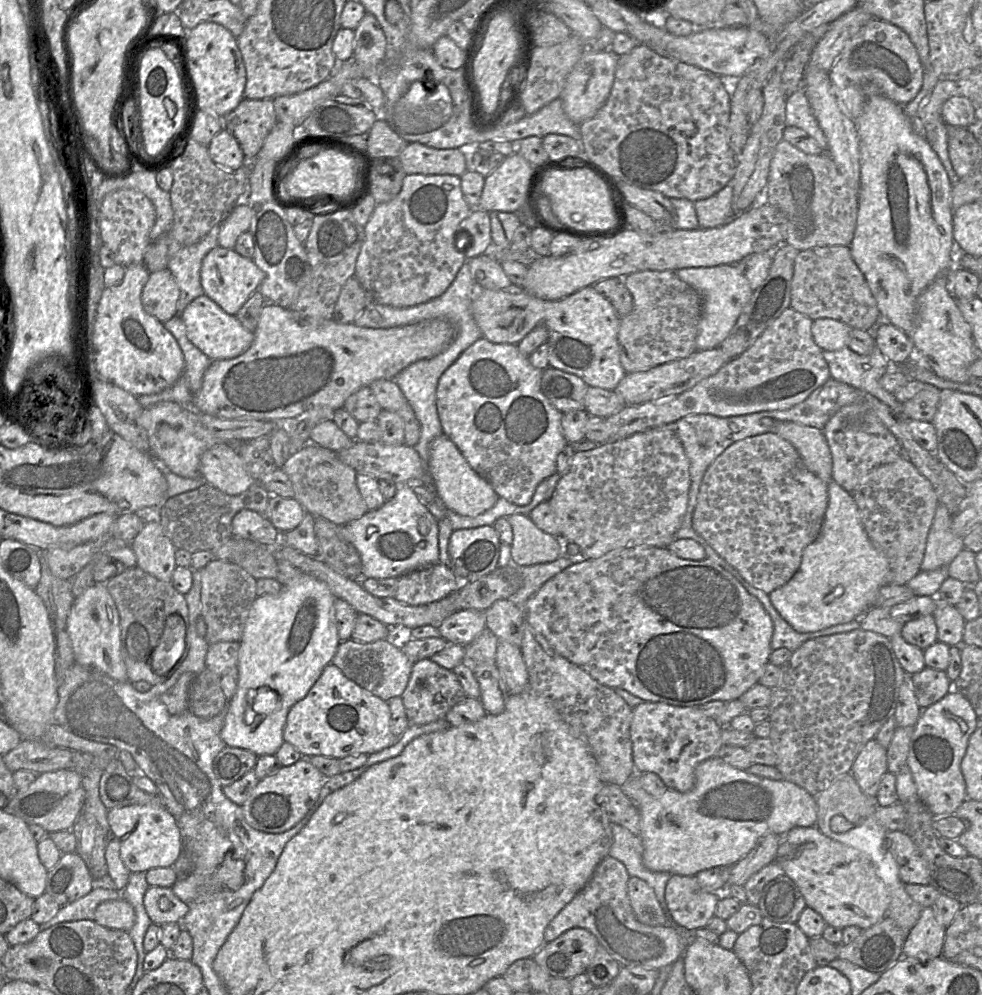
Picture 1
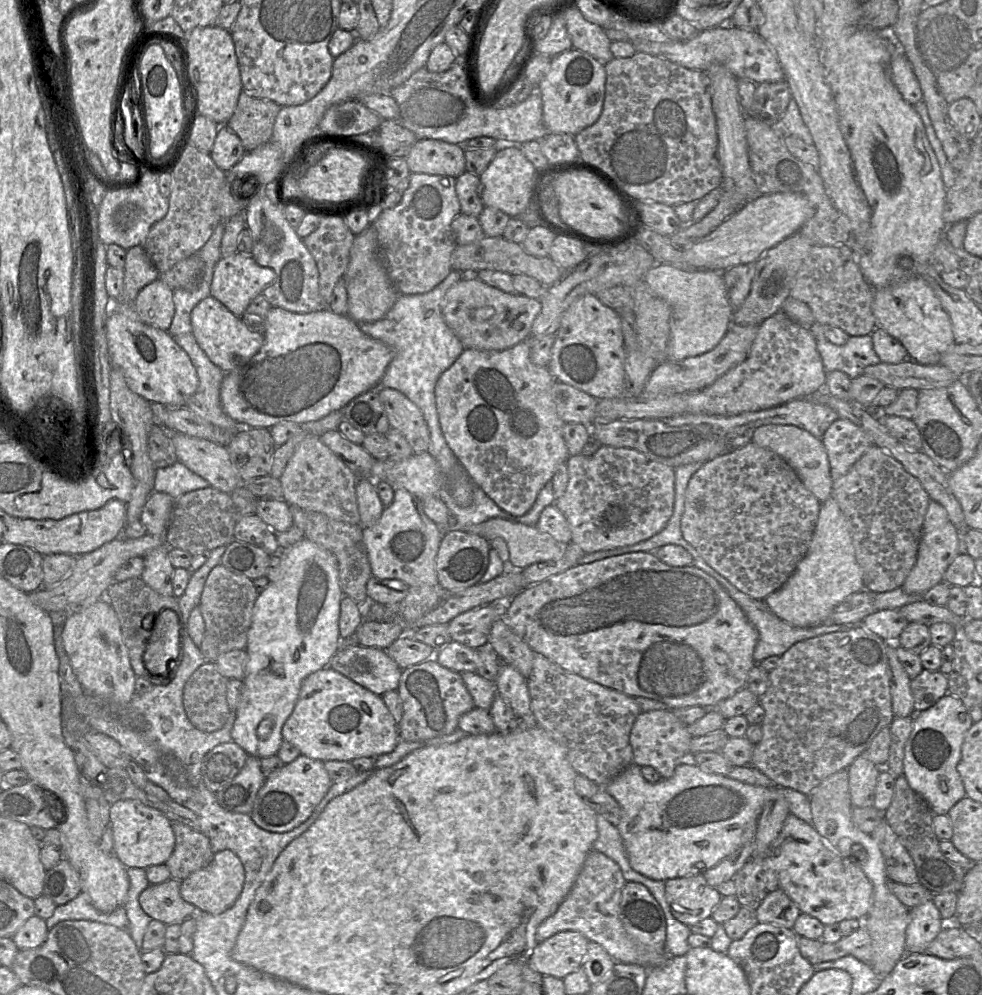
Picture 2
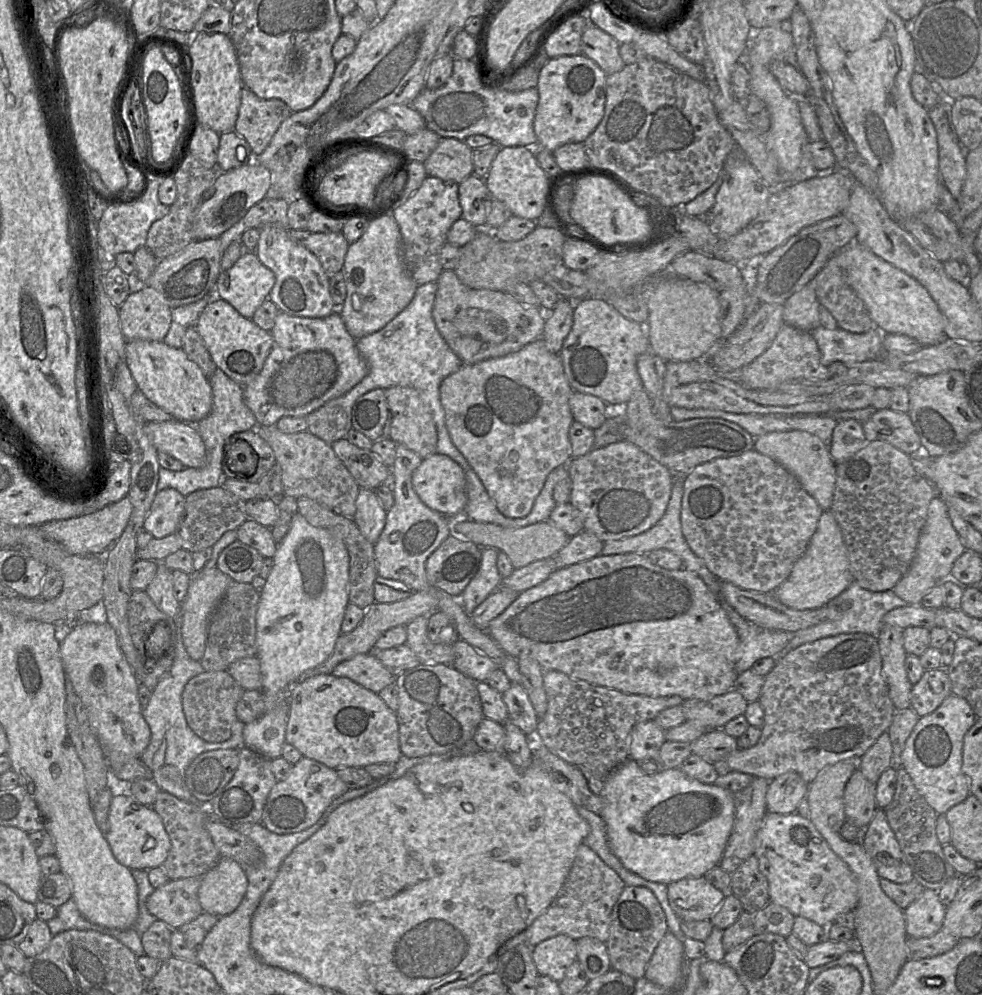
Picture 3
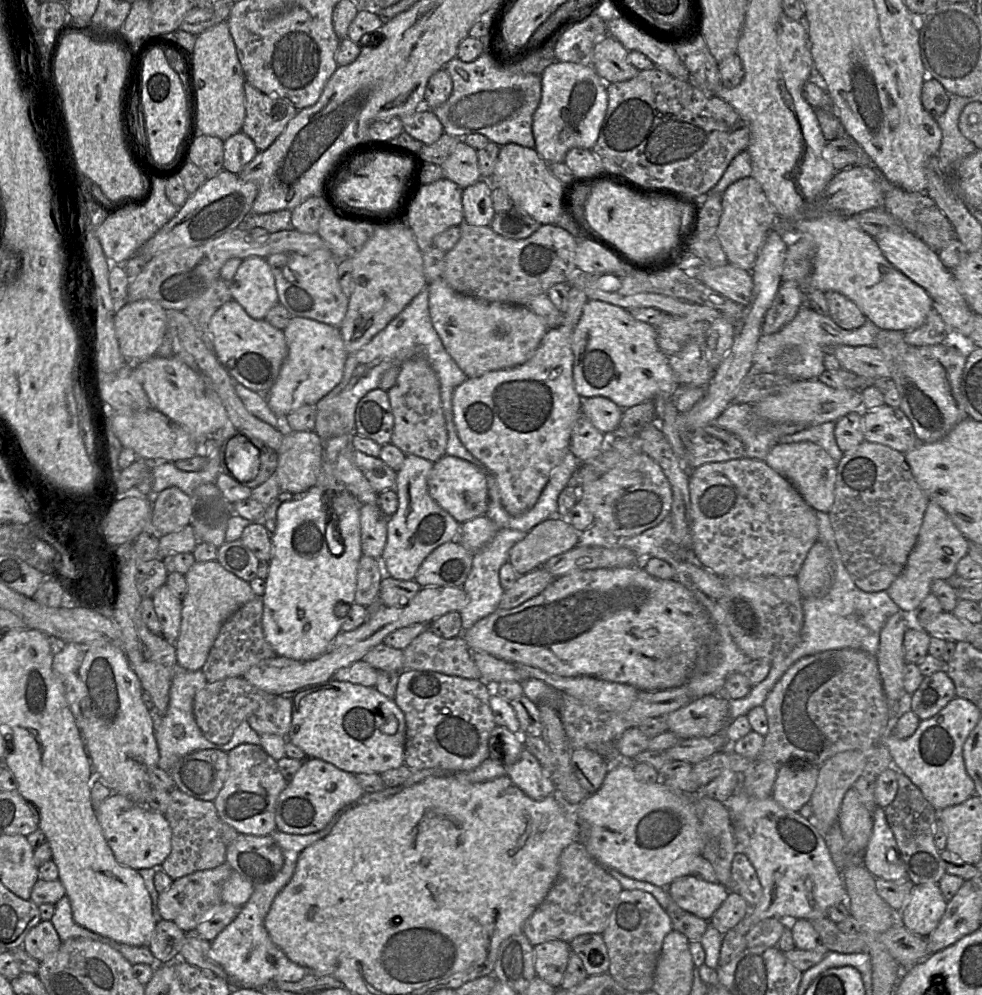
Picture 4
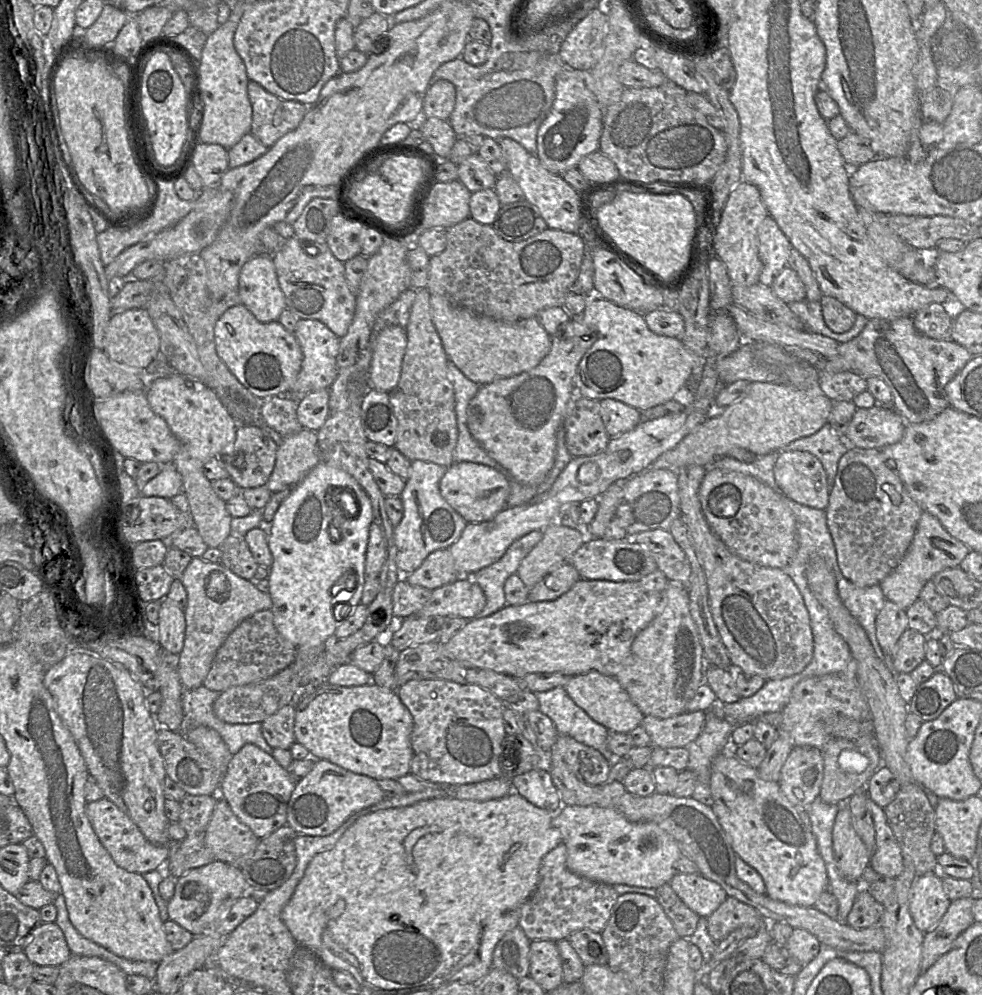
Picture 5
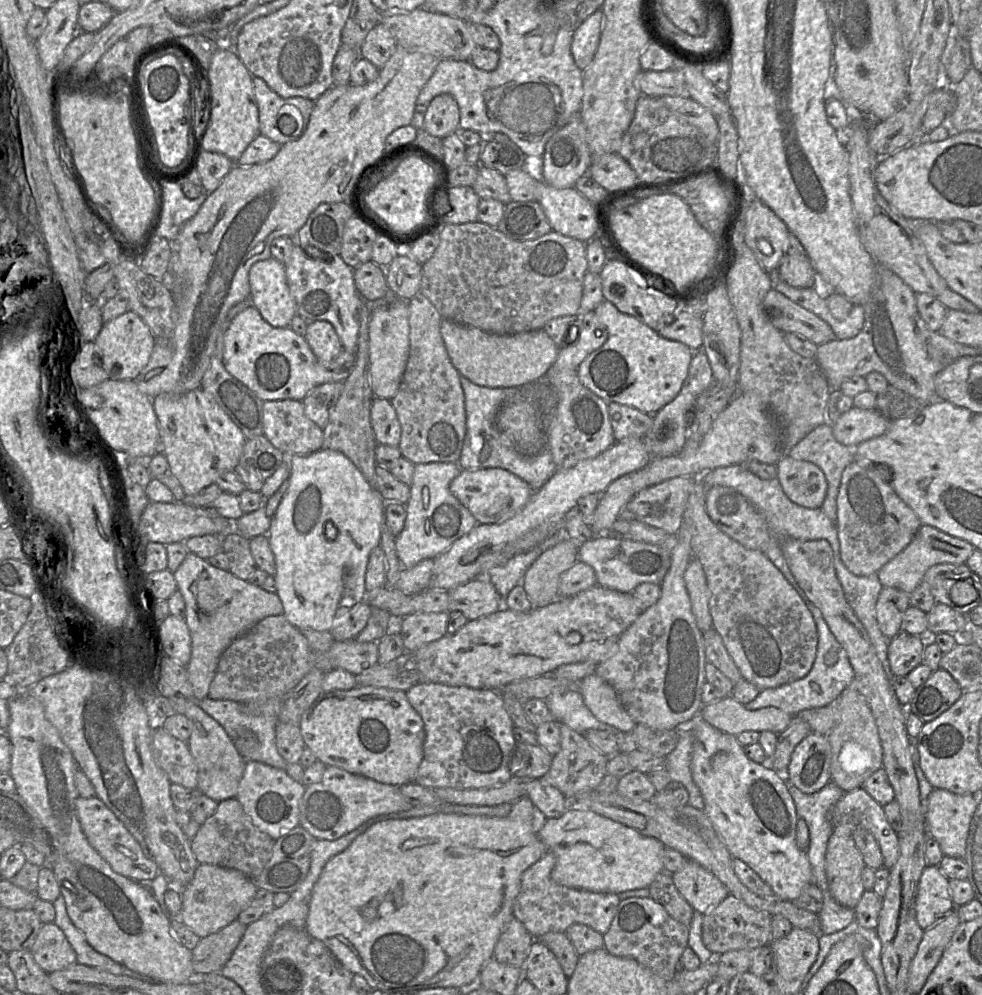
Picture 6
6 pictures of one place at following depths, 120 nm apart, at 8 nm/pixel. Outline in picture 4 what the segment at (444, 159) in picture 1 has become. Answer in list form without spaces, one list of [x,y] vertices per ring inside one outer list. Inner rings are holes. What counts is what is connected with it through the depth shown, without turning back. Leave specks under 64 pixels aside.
[[[462,140],[440,166],[444,178],[456,183],[462,189],[482,179],[478,168],[477,150]]]

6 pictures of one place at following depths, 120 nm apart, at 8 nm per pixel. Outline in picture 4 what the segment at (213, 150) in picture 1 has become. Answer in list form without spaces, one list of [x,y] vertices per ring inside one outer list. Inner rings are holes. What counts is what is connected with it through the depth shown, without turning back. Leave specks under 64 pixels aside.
[[[242,131],[225,140],[223,150],[223,169],[233,174],[239,174],[259,152],[253,140]]]

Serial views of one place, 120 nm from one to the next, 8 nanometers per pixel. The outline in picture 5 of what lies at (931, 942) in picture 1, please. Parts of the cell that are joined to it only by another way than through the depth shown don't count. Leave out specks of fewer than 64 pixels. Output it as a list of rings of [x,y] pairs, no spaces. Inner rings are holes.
[[[939,871],[918,876],[909,902],[915,926],[923,933],[931,930],[945,915],[950,902]]]

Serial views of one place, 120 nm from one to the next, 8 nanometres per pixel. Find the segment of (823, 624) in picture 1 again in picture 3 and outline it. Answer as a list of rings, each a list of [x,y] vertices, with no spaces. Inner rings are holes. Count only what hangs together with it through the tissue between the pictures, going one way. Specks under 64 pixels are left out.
[[[824,510],[806,550],[787,579],[775,590],[776,598],[794,610],[813,610],[831,602],[854,581],[841,529],[830,510]]]

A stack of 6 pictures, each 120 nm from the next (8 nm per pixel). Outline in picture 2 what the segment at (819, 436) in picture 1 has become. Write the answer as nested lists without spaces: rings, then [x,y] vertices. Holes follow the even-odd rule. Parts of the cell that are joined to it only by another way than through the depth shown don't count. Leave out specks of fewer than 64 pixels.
[[[768,424],[755,430],[751,442],[784,459],[797,473],[803,485],[820,502],[824,502],[832,495],[834,483],[830,474],[828,455],[821,439],[795,425]]]

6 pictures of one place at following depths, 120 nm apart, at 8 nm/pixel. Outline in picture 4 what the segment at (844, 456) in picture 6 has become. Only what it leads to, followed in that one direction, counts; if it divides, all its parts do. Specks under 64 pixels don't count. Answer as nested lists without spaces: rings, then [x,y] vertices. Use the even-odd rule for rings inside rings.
[[[826,422],[808,427],[794,434],[782,436],[778,442],[783,444],[798,442],[815,443],[822,447],[829,456],[838,463],[844,453],[836,443],[834,429],[835,422]]]

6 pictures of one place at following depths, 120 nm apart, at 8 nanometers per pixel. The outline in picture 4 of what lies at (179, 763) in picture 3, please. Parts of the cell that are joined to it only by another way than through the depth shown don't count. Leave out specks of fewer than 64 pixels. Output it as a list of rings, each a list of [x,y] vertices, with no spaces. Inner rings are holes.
[[[175,664],[175,674],[172,678],[169,691],[169,705],[164,715],[154,715],[154,733],[159,749],[158,767],[168,773],[176,762],[185,755],[205,749],[217,749],[229,752],[240,744],[260,745],[260,735],[254,731],[247,721],[243,721],[234,731],[231,739],[225,744],[214,744],[208,741],[197,726],[193,702],[196,694],[207,684],[202,670],[189,671]]]

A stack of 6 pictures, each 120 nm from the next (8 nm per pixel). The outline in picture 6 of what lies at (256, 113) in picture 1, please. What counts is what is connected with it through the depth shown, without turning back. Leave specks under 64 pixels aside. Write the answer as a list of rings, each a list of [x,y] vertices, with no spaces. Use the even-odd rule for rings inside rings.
[[[253,77],[253,88],[260,134],[281,145],[301,137],[307,128],[314,101],[303,97],[283,98],[259,77]]]

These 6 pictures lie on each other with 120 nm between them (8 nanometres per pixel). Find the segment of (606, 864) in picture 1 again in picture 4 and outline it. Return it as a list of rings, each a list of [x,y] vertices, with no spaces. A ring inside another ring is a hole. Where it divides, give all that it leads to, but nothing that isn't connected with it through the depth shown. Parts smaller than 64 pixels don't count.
[[[574,841],[562,851],[558,876],[544,900],[524,922],[523,933],[532,946],[551,939],[570,943],[581,934],[602,934],[622,889],[619,881],[589,855],[583,843]]]

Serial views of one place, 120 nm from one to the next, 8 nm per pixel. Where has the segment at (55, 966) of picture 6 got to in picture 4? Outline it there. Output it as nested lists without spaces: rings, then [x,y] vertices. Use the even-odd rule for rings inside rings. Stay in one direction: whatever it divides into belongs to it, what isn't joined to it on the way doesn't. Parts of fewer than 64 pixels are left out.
[[[42,920],[29,931],[22,947],[29,956],[42,962],[57,952],[61,943],[53,924]]]

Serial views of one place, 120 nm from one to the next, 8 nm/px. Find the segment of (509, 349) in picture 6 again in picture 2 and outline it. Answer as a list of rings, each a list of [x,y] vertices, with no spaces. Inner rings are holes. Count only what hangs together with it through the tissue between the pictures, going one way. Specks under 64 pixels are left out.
[[[466,275],[453,284],[442,300],[444,320],[464,349],[503,350],[528,340],[541,309],[541,299],[506,293],[487,285],[475,275]]]

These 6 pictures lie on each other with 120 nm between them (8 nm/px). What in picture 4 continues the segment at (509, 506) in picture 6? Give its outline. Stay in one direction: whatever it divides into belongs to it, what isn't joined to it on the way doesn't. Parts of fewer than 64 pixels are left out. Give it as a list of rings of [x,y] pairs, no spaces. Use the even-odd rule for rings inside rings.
[[[444,455],[434,462],[427,480],[432,499],[458,523],[483,516],[488,509],[486,476],[474,464],[450,455]]]

